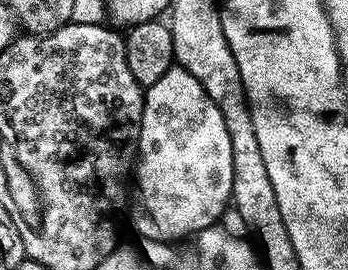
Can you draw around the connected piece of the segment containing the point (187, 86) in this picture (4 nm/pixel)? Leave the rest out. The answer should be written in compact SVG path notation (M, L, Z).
M178 65L166 69L144 91L139 154L134 166L136 204L130 207L137 236L180 241L214 225L221 213L229 210L233 181L230 133L226 133L218 105L198 85L198 77L190 77Z

